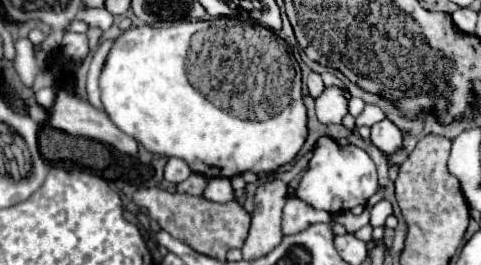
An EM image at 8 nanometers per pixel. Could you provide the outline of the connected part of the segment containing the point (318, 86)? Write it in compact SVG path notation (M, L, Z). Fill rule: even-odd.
M311 71L311 73L309 73L309 77L307 77L307 87L309 87L309 95L317 99L317 97L321 95L321 89L325 87L325 85L323 85L323 81L321 81L321 75L319 75L319 73L315 73L315 71Z

